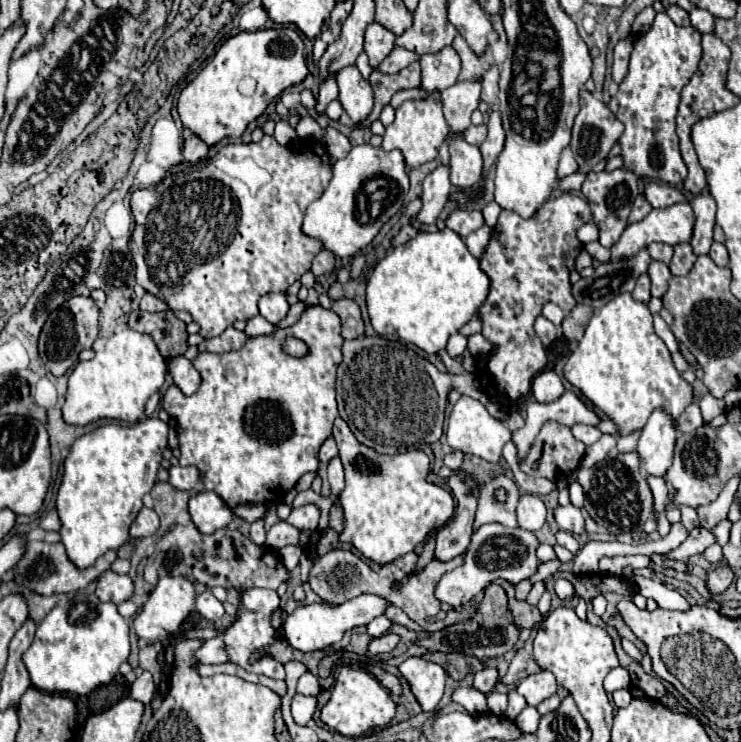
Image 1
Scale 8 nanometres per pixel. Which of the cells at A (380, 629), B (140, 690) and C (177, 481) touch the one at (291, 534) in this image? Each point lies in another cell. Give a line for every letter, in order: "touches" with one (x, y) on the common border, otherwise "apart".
A: apart
B: apart
C: apart

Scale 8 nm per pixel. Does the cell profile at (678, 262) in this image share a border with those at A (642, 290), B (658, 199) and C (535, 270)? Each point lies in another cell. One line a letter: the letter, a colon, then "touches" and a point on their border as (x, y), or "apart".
A: apart
B: apart
C: apart

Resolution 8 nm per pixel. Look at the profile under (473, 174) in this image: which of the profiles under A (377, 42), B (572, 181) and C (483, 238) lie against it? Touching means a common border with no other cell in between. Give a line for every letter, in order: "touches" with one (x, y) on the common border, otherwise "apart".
A: apart
B: apart
C: apart

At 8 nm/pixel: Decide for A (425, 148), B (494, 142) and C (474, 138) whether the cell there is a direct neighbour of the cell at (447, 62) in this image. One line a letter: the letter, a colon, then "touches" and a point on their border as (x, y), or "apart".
A: touches (434, 88)
B: apart
C: apart

